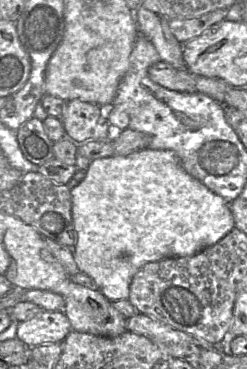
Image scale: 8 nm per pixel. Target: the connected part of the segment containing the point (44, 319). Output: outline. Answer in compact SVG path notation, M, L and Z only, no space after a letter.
M42 310L33 318L18 323L16 339L33 348L61 343L71 330L71 324L63 311Z

